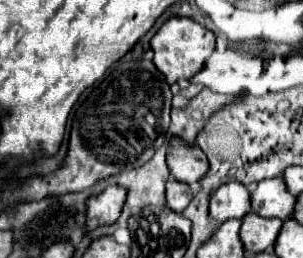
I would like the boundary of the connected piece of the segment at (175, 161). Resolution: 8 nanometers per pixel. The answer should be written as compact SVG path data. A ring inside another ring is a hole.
M173 136L169 146L167 166L171 176L185 184L195 184L209 168L207 156L201 152L201 148L197 148L197 144L187 144L179 136Z

